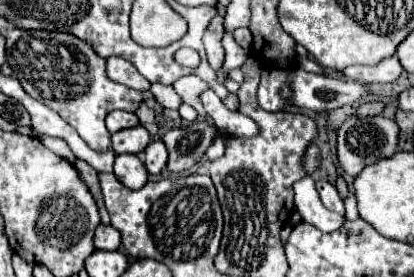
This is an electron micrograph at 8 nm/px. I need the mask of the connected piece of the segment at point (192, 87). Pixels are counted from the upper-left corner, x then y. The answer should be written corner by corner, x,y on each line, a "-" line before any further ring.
189,74
189,76
179,78
179,80
173,84
173,88
175,88
175,92
181,96
181,100
183,100
185,104
189,104
189,106
195,108
199,116
207,117
203,104
201,104
201,94
203,94
205,90
209,90
211,86
207,86
203,80
199,80
197,74

